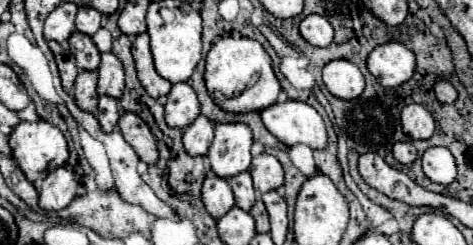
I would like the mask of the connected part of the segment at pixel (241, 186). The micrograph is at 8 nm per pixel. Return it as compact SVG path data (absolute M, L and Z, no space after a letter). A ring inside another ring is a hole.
M243 171L235 177L229 177L229 185L233 189L233 195L235 195L235 205L249 211L257 199L257 193L253 189L253 181L251 181L251 175L249 171Z

